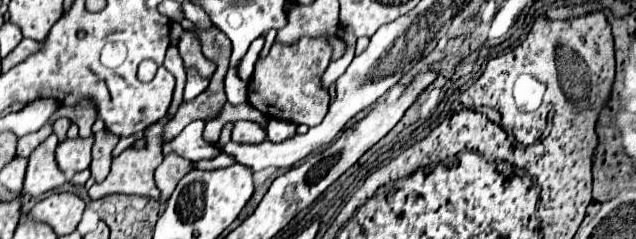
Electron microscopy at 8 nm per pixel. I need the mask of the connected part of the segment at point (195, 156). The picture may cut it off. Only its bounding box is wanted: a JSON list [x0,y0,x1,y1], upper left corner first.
[163,119,218,161]

